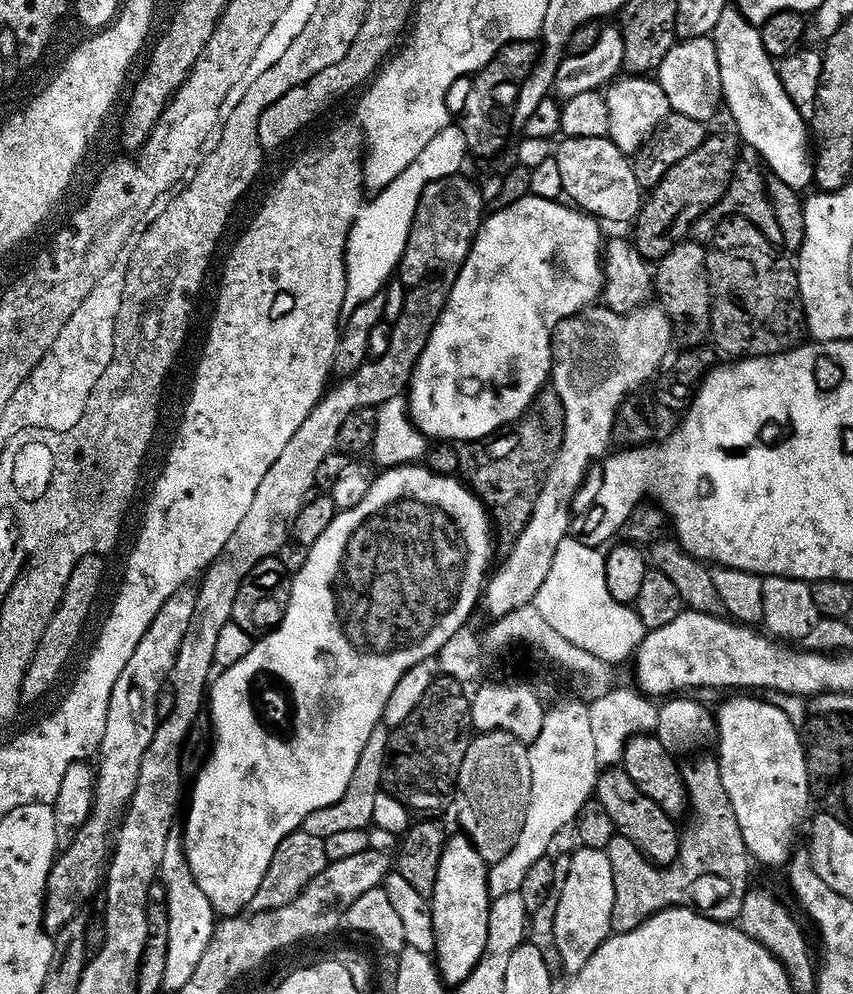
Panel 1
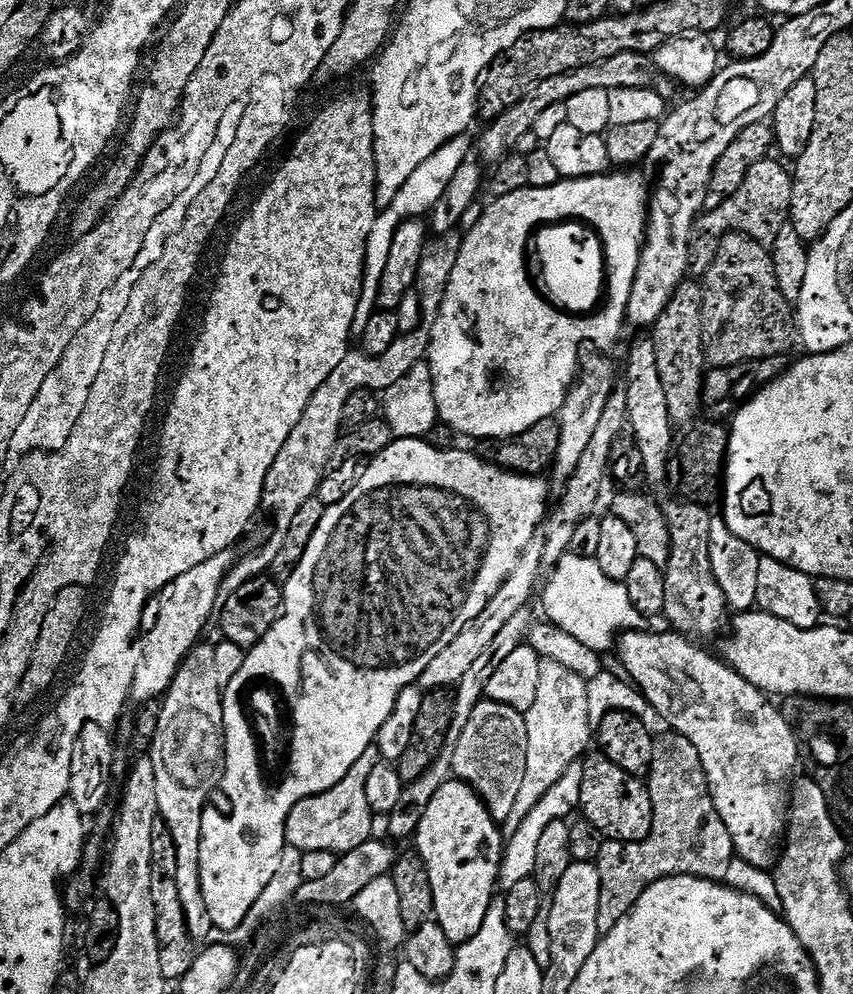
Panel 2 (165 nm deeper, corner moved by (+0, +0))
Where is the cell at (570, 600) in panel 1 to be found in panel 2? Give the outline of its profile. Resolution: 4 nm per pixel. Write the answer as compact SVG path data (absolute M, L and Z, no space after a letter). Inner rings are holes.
M566 555L551 569L552 576L543 585L544 612L549 621L566 634L574 634L578 642L601 654L613 651L618 637L626 632L645 627L646 617L634 610L627 583L611 580L602 572L598 559Z

